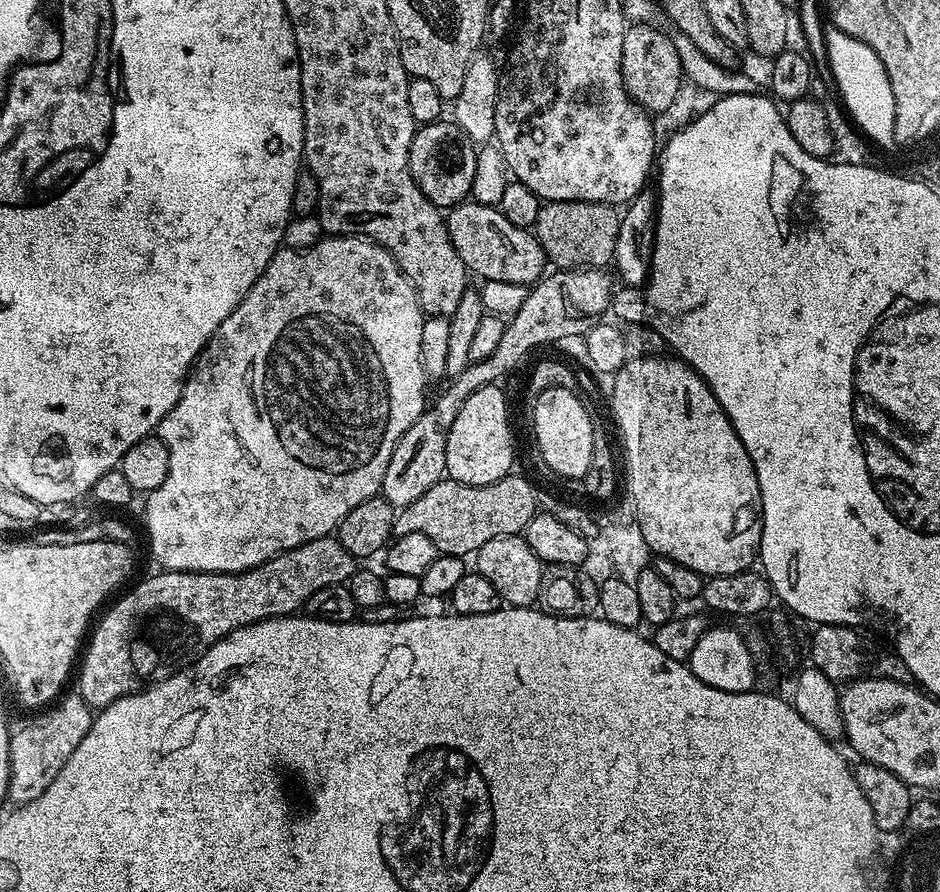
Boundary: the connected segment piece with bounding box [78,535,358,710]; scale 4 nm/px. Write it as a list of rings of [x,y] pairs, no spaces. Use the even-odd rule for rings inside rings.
[[[335,535],[323,536],[314,542],[306,542],[302,546],[298,546],[289,552],[282,552],[275,556],[273,560],[267,560],[264,564],[259,564],[256,568],[247,568],[245,572],[173,572],[171,570],[157,571],[157,576],[152,576],[149,580],[141,582],[137,588],[132,588],[104,617],[100,620],[100,625],[91,633],[90,639],[86,644],[86,651],[83,653],[84,665],[80,668],[80,687],[78,693],[85,700],[92,710],[105,708],[108,704],[112,704],[118,698],[130,696],[134,692],[141,691],[153,682],[165,680],[173,670],[179,670],[189,662],[201,656],[203,652],[210,646],[218,643],[223,636],[228,636],[234,630],[238,630],[247,624],[257,624],[259,620],[273,620],[275,616],[290,616],[299,613],[303,609],[304,603],[310,598],[310,594],[314,594],[314,590],[322,590],[322,586],[330,586],[331,584],[342,584],[350,579],[356,572],[358,567],[357,557],[350,555],[344,549]]]

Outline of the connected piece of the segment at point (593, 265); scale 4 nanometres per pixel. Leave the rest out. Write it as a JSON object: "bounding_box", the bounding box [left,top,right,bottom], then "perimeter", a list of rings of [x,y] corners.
{"bounding_box":[534,200,621,269],"perimeter":[[[550,200],[541,207],[534,225],[536,241],[542,246],[547,263],[557,269],[603,269],[612,264],[614,242],[618,242],[621,213],[613,205],[593,200]]]}

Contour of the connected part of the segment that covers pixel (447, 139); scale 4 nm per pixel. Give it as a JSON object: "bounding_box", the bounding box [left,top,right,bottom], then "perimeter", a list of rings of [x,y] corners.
{"bounding_box":[408,122,477,210],"perimeter":[[[454,122],[419,125],[410,142],[408,169],[428,201],[438,209],[451,210],[472,195],[477,149]]]}

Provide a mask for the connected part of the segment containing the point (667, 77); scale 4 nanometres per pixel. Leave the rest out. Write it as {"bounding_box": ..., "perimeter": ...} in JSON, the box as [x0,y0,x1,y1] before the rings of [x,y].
{"bounding_box":[622,22,685,114],"perimeter":[[[636,22],[625,31],[622,42],[622,78],[624,88],[628,95],[649,114],[659,114],[674,102],[674,97],[678,94],[682,81],[685,79],[683,68],[680,65],[678,52],[675,49],[675,39],[664,32],[659,32],[656,28],[651,28],[651,23]]]}

